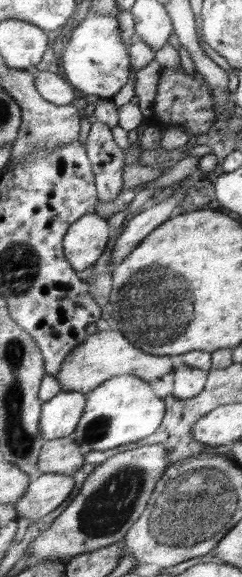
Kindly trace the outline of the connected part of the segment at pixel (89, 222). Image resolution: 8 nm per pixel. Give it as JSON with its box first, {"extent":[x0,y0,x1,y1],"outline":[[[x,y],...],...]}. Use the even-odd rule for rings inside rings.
{"extent":[64,213,110,272],"outline":[[[87,213],[72,225],[65,235],[64,252],[70,266],[78,272],[96,264],[106,252],[110,241],[110,226],[101,215]]]}

